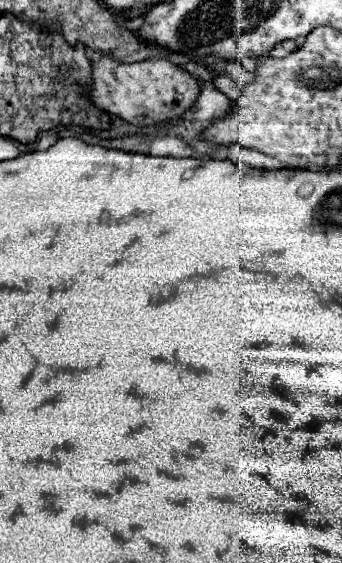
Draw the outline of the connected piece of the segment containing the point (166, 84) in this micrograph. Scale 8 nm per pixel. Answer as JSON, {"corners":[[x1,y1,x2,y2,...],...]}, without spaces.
{"corners":[[106,54,92,64,92,86,88,96,98,108,120,116,130,124,150,126,184,114,194,104,198,92,198,82,168,58,122,64]]}

